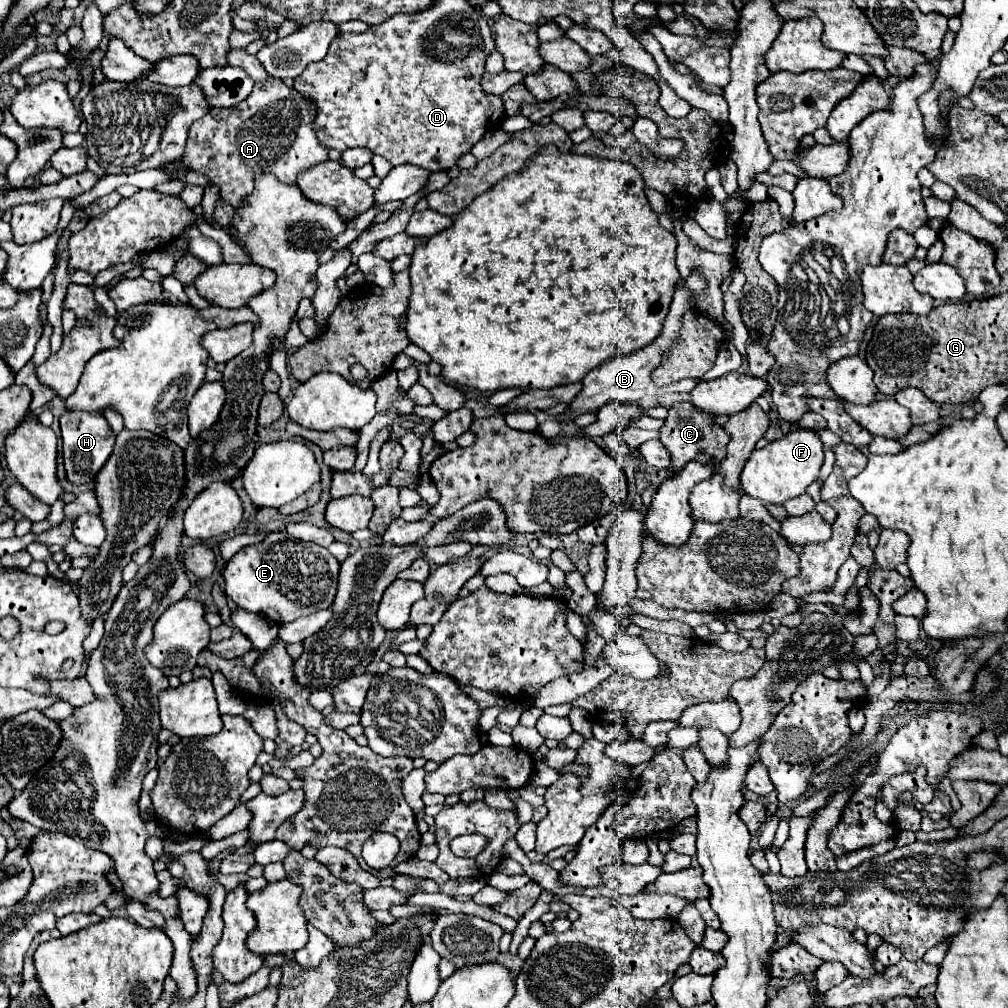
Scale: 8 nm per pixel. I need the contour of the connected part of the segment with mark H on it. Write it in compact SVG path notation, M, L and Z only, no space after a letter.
M67 410L59 418L61 422L61 438L63 438L63 458L65 458L65 470L67 478L75 484L89 484L95 480L101 466L107 462L107 458L113 452L115 434L111 426L107 424L103 414L97 412L79 412L79 410Z

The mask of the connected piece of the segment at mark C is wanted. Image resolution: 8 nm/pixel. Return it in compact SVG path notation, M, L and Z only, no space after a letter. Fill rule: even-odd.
M677 402L669 408L669 416L659 428L659 434L661 434L663 446L673 456L673 472L679 472L689 460L719 464L725 458L725 446L729 442L729 434L725 434L725 430L719 424L715 424L713 418L715 416L697 410L689 402Z

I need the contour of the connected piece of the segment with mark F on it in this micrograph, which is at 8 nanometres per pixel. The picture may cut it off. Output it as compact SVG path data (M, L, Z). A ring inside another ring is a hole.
M807 428L791 430L779 440L769 442L761 450L753 450L741 472L743 492L763 500L765 504L783 504L789 498L795 498L805 492L805 488L819 478L823 464L823 442L817 432Z

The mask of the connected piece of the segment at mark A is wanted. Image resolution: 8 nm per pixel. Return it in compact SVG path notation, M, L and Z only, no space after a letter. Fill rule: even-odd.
M263 80L257 82L253 92L247 100L243 100L237 106L231 108L217 108L209 110L201 120L193 122L187 148L183 154L183 164L191 170L203 172L211 182L215 182L221 190L221 198L227 200L235 210L245 206L247 196L253 192L253 182L261 174L275 174L283 184L297 184L297 176L303 170L309 170L321 162L327 162L327 148L321 146L313 132L313 120L315 120L315 106L307 98L303 98L297 90L283 84L283 80Z

